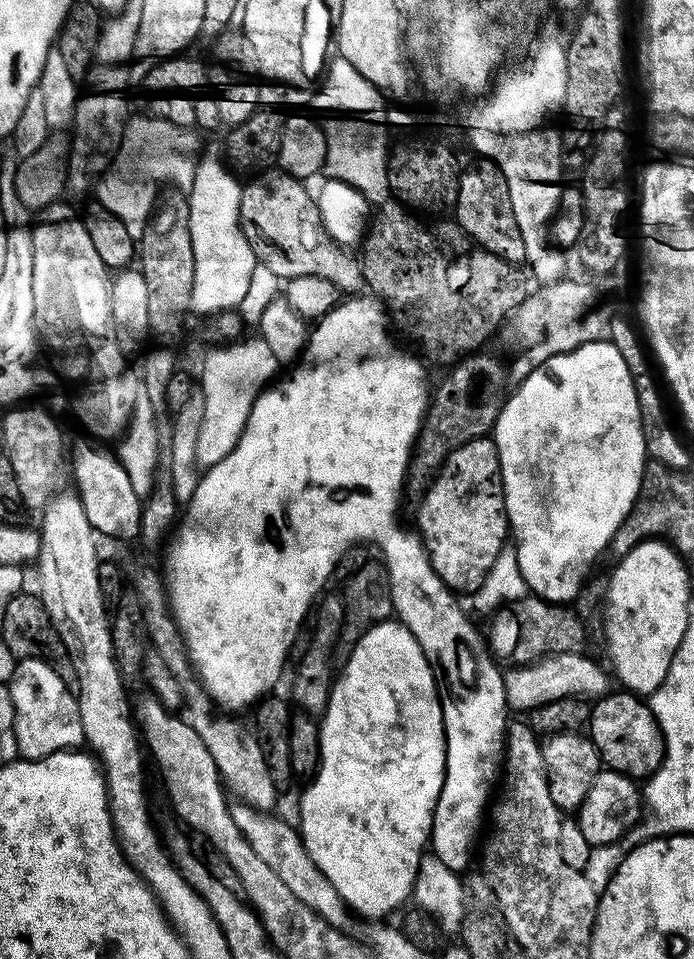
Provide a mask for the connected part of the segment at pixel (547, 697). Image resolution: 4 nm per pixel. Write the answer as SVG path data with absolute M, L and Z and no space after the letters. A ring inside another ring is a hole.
M583 651L557 652L554 656L545 656L543 660L525 663L525 668L516 668L512 673L509 671L504 678L509 705L513 709L535 710L555 700L607 696L610 692L609 673L604 673L590 657L584 655Z

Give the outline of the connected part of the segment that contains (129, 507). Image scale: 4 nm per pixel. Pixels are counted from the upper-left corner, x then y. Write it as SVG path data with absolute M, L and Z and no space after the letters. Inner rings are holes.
M80 442L72 448L72 474L76 484L74 490L93 531L99 535L115 534L124 540L137 541L141 532L142 503L121 461L114 460L88 442Z

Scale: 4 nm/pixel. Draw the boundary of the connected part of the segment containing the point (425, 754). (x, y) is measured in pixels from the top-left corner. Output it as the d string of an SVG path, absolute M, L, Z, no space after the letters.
M399 622L376 624L355 641L353 648L356 649L353 650L352 657L349 658L348 665L344 668L344 673L341 676L339 673L338 679L332 685L328 709L318 724L320 763L315 775L311 777L312 785L300 796L298 831L313 862L320 867L322 874L326 874L326 878L334 886L334 890L338 890L345 905L355 915L357 912L360 916L372 916L368 918L384 918L387 917L384 916L387 912L394 911L404 899L408 900L413 895L421 857L425 855L430 844L438 805L441 802L441 793L444 790L445 773L448 771L444 719L442 718L440 693L430 662L422 650L422 646L418 646L414 634L410 634L410 630L403 624Z

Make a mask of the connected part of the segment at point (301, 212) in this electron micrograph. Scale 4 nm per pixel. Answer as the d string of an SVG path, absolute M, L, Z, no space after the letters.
M264 170L247 182L249 184L245 183L241 190L239 224L258 264L274 270L274 274L284 280L314 274L334 282L341 293L365 291L359 259L353 253L351 256L347 247L328 237L313 193L304 189L303 179L283 170Z

